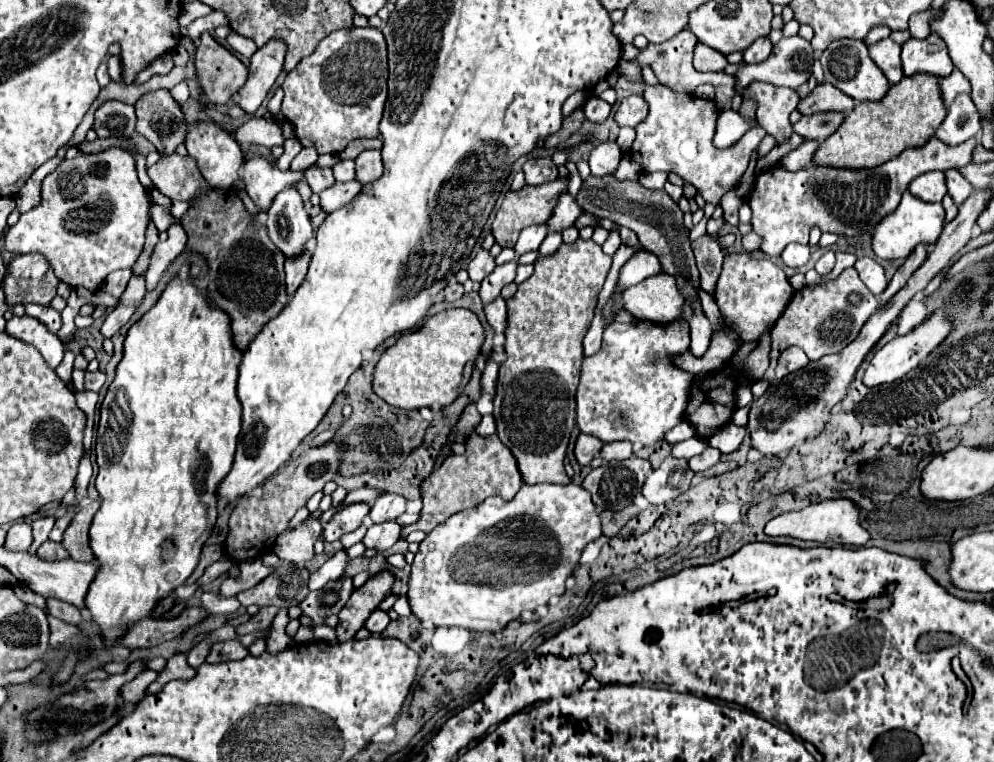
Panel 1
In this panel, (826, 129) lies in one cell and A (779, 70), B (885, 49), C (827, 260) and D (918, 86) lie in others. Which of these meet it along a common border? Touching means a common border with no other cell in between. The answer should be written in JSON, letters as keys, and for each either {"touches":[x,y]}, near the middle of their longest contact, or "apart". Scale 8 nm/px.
{"A":"apart","B":"apart","C":"apart","D":{"touches":[834,130]}}

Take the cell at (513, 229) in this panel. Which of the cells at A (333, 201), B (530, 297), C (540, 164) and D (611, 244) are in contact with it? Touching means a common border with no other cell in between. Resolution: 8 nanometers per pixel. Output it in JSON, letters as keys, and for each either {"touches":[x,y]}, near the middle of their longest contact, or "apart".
{"A":"apart","B":"apart","C":{"touches":[543,183]},"D":"apart"}

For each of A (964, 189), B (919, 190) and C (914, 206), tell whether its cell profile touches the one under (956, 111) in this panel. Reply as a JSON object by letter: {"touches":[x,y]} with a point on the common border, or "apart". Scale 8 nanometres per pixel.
{"A":"apart","B":"apart","C":"apart"}

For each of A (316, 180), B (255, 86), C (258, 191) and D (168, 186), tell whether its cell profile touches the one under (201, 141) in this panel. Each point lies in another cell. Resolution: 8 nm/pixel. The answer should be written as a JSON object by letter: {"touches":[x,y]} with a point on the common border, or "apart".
{"A":"apart","B":"apart","C":{"touches":[241,167]},"D":{"touches":[199,169]}}

